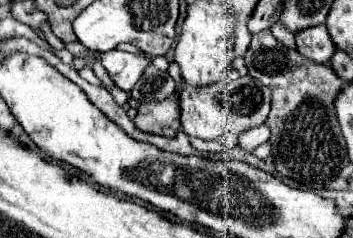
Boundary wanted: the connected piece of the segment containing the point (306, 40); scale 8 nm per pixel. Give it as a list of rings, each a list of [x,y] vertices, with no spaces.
[[[324,23],[298,31],[294,39],[296,39],[296,49],[304,57],[308,57],[312,61],[318,61],[318,63],[328,63],[332,59],[334,51],[336,51],[336,45],[330,39]]]

